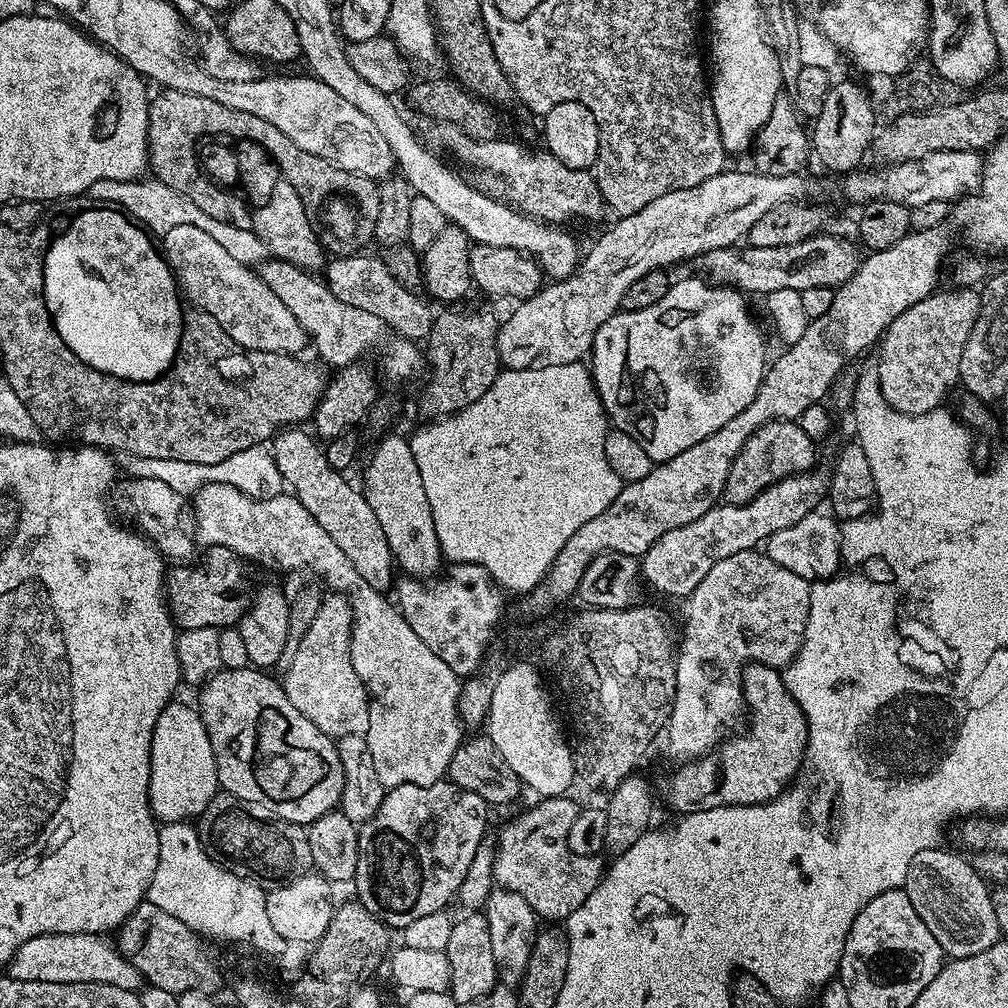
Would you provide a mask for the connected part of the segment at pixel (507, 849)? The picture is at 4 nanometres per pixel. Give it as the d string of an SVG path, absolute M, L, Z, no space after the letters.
M565 794L537 799L533 808L506 821L500 837L494 840L493 881L526 898L537 917L541 921L548 920L544 922L567 921L568 916L594 894L606 871L600 856L583 856L570 850L568 835L578 811L578 804L570 797Z

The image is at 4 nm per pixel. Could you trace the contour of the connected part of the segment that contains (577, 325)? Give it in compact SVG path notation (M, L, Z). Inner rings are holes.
M725 170L717 174L714 178L706 178L706 182L698 182L698 186L690 186L686 190L670 190L670 194L662 194L662 198L654 198L654 202L650 202L650 206L642 206L642 210L638 210L634 214L630 214L629 216L622 216L619 217L615 222L617 223L616 225L613 226L613 228L608 228L605 230L604 233L601 234L600 237L597 238L596 241L593 242L592 244L592 249L585 251L583 253L582 259L579 264L576 266L575 272L572 272L569 274L569 276L566 277L564 280L557 280L555 282L548 282L541 287L540 291L535 292L532 297L530 297L529 300L522 300L519 301L515 305L516 309L513 310L512 313L509 314L508 317L505 318L503 317L502 323L497 327L496 329L496 345L498 346L498 354L500 355L500 362L501 365L505 369L510 369L510 368L541 368L542 366L558 366L559 364L575 364L577 362L583 361L585 357L589 355L592 351L592 343L594 342L594 338L598 334L598 330L600 329L605 322L608 321L608 319L611 318L614 313L621 311L621 306L620 303L622 302L622 298L626 294L626 290L630 290L630 286L634 282L638 282L638 278L642 278L642 274L650 274L651 272L657 271L657 270L668 270L671 269L671 264L678 264L682 260L688 260L688 262L693 261L696 257L701 256L706 252L706 250L718 250L719 248L730 248L736 245L739 245L741 243L742 238L747 237L748 231L750 230L750 226L754 226L754 222L758 222L758 218L762 218L762 214L766 214L770 210L774 210L774 206L782 206L786 202L794 202L795 200L798 201L803 201L805 198L811 197L808 196L811 194L811 192L816 192L820 188L820 184L816 180L811 180L810 177L804 176L808 174L782 174L779 176L778 174L762 174L761 172L757 172L755 170L749 170L749 172L731 172L731 170Z

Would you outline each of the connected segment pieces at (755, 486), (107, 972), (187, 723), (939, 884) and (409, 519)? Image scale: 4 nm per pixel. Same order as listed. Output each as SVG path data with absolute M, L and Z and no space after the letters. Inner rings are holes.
M771 420L754 430L730 466L723 499L729 504L749 504L772 484L787 476L809 471L817 463L816 444L812 436L809 429L794 420Z
M42 934L18 949L6 965L7 975L24 982L90 982L109 984L136 992L142 984L142 973L126 959L115 943L100 934Z
M173 702L165 706L162 714L158 714L158 722L154 722L152 745L150 746L150 786L148 801L152 814L160 824L174 822L192 822L206 810L220 788L218 770L214 750L210 746L210 734L206 734L206 726L202 722L199 711L188 704Z
M944 846L914 854L910 866L904 871L904 893L910 902L914 902L918 918L930 926L930 934L938 938L938 946L942 946L945 957L966 958L982 954L982 950L994 946L1001 939L992 902L993 889L988 888L989 881L978 868L977 872L970 861L963 860L956 852L947 852Z
M384 436L377 442L364 468L362 491L366 502L370 502L370 510L378 517L386 542L390 542L393 561L399 567L401 564L405 568L403 571L411 576L435 577L441 571L442 551L434 528L430 498L426 496L426 486L422 486L422 474L418 474L411 443L405 437L403 440L400 436Z

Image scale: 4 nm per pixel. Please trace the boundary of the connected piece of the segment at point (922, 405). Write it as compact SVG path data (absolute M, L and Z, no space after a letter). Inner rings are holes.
M956 286L953 292L937 290L931 296L922 298L910 310L902 310L894 322L885 330L879 341L880 365L874 371L880 379L880 389L894 410L902 414L917 416L941 407L945 403L948 391L960 380L960 363L966 350L966 342L970 338L970 330L974 330L974 322L980 309L980 292L972 286Z

